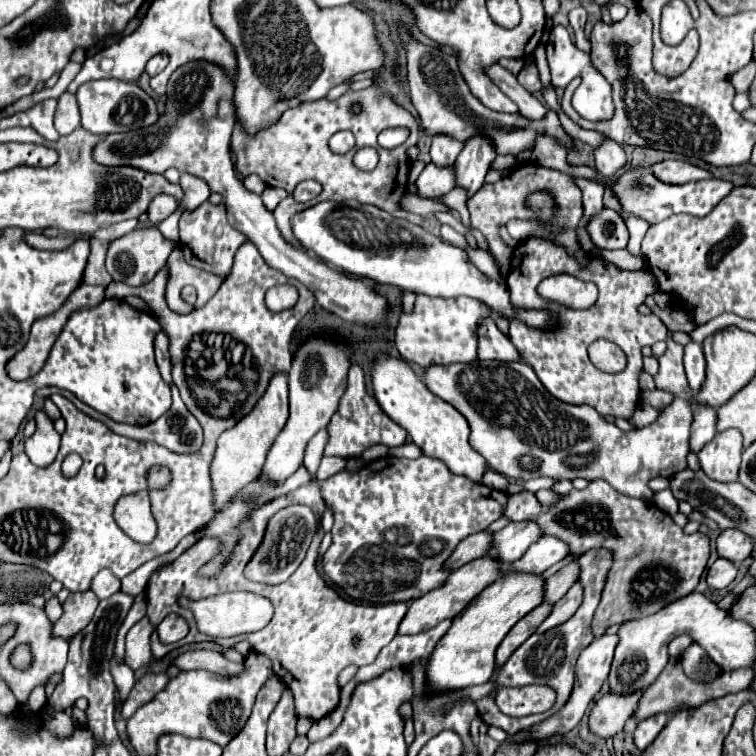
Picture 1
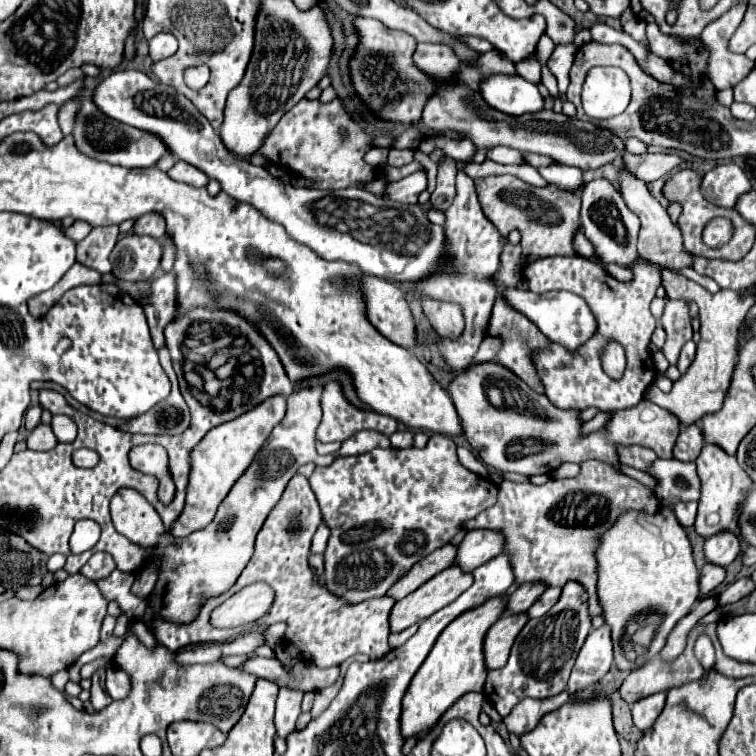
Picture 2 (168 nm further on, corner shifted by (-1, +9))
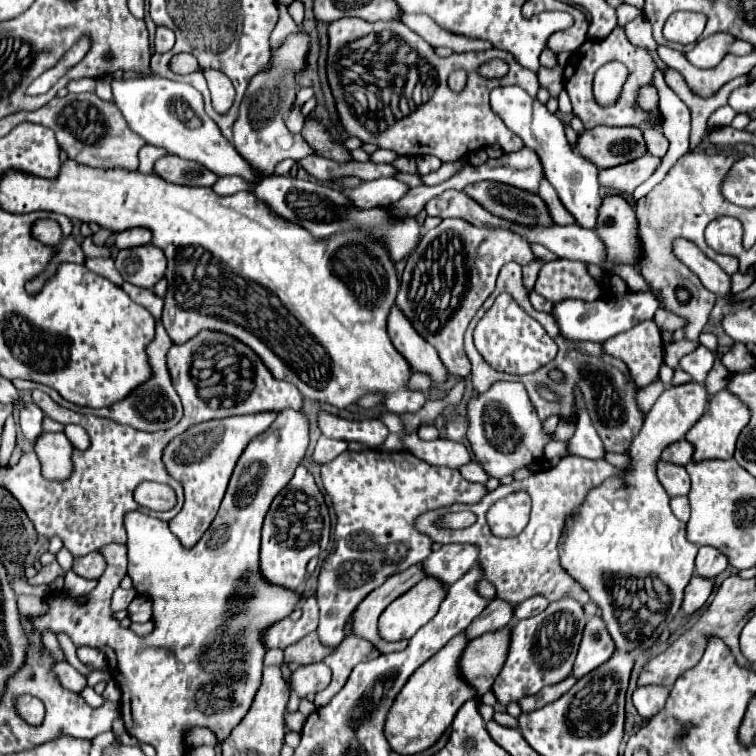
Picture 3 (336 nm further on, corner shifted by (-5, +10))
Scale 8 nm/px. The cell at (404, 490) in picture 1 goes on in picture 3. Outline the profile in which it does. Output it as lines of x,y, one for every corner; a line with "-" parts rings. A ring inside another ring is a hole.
347,450
321,467
321,479
333,500
337,526
335,546
325,558
317,580
315,598
321,610
317,634
325,646
337,646
345,638
343,626
357,602
361,602
369,590
381,586
385,578
423,562
431,552
431,538
419,534
413,528
413,520
421,512
451,506
455,502
479,502
487,490
483,484
467,482
459,470
431,466
411,452
-
355,546
369,548
355,550

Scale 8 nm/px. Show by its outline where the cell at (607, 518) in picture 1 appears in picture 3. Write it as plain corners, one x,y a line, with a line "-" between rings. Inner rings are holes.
567,456
563,458
557,466
541,470
525,480
513,480
511,484
505,486
497,486
493,492
489,492
481,502
477,504
460,504
455,503
450,507
432,510
421,514
417,518
421,532
427,534
433,542
439,544
473,544
479,548
479,558
477,564
483,572
483,576
495,586
497,598
505,600
509,604
519,604
531,596
545,596
549,602
561,600
561,598
575,598
577,602
585,604
589,602
589,594
585,594
585,590
581,590
581,586
577,586
577,582
573,582
569,578
569,574
565,574
561,570
559,564
559,552
557,552
557,542
561,538
563,532
563,522
565,518
575,512
581,506
581,498
585,498
585,492
589,492
593,486
599,486
609,474
617,474
617,468
607,464
605,460
589,460
589,458
581,458
581,456
-
515,490
525,490
531,500
533,500
533,510
531,510
531,520
525,526
525,530
517,536
517,538
495,538
489,530
487,530
487,522
485,522
485,512
491,508
491,504
499,498
503,498
503,494
515,492
-
454,510
471,510
477,514
477,522
471,528
465,530
437,530
435,522
447,512

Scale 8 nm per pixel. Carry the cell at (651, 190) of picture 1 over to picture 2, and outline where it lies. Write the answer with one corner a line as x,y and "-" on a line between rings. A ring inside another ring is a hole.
735,163
717,165
711,171
707,171
701,179
703,197
717,207
733,207
737,195
743,195
749,189
749,179
745,177
743,169

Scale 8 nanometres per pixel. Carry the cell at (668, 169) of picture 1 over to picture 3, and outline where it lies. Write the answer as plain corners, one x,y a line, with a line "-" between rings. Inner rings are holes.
647,154
645,158
637,158
637,162
599,170
597,178
601,186
615,190
617,194
633,194
633,190
639,184
643,184
657,170
659,164
661,164
659,158

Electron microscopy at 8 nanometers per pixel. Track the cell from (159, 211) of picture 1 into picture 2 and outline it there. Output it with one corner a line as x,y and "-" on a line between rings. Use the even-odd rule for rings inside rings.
157,211
147,213
147,215
143,215
143,217
137,219
135,233
137,235
151,235
151,237
161,239
165,235
165,219

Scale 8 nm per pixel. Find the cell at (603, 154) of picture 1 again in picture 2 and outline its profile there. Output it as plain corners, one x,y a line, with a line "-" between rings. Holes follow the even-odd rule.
625,167
617,169
617,181
619,181
619,191
621,191
623,201
641,219
641,231
639,231
639,237
637,237
637,253
641,257
653,261
653,263
659,263
661,267
669,267
669,269
689,267
689,253
683,247
679,227
675,223
671,223
665,207
657,199
651,197
645,181
641,181
633,173
625,171

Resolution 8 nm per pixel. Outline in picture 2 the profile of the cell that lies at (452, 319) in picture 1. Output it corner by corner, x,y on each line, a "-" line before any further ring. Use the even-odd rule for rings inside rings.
423,297
421,307
427,321
433,325
433,329
441,339
459,339
463,335
465,317
463,309
457,303

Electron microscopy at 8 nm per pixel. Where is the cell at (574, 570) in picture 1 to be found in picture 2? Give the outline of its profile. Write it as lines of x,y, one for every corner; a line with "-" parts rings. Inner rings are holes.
523,583
523,585
519,585
509,595
507,611
509,613
523,613
523,611
527,611
541,597
541,593
547,591
547,589
549,589
547,583

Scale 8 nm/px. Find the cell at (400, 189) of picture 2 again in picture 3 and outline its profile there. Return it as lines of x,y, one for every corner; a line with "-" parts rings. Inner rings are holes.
377,178
369,182
361,182
349,192
349,202
357,210
367,210
375,206
389,206
389,202
397,202
409,188
395,178

